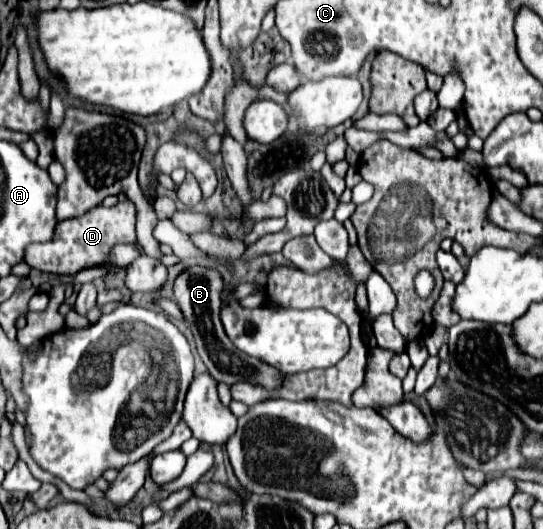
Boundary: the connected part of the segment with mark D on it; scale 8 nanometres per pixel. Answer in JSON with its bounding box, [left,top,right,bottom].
[24,199,136,289]

